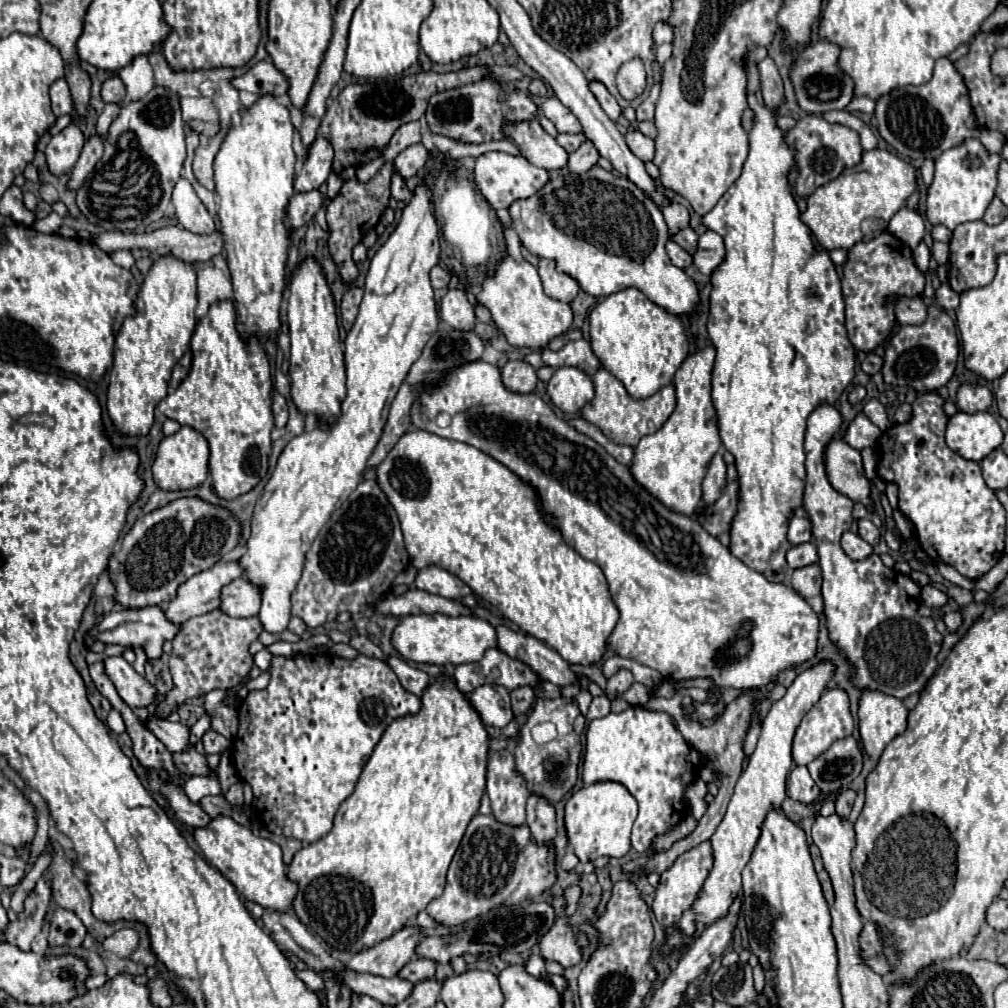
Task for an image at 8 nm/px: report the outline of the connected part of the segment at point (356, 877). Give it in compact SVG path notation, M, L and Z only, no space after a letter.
M440 674L436 682L426 686L420 702L422 708L416 714L396 718L386 728L360 774L356 790L342 802L334 828L318 842L298 850L288 866L288 878L298 882L296 916L326 944L350 954L390 938L442 894L448 866L486 792L490 736L466 694L456 688L450 676Z

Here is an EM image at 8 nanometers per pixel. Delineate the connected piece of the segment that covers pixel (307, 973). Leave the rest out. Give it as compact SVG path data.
M296 970L296 974L298 974L298 978L306 984L308 990L312 990L312 992L316 992L316 990L324 990L324 982L322 982L322 978L318 978L316 972L312 972L312 970L304 970L304 972Z

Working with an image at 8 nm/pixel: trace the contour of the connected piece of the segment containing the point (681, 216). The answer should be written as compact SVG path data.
M670 202L670 206L664 206L664 208L662 208L662 214L664 214L664 220L666 220L670 232L676 232L676 230L688 226L690 212L688 212L688 208L682 206L682 204Z

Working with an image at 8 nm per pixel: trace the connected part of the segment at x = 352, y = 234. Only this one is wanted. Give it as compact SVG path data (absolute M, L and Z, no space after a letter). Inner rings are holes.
M386 162L374 178L370 178L368 182L360 182L358 178L350 178L342 190L338 192L338 196L334 200L330 200L328 208L326 208L326 220L328 220L328 228L330 228L330 240L328 240L328 248L330 248L330 256L336 262L336 266L340 268L340 276L344 284L350 284L358 278L358 266L352 260L352 248L364 238L364 234L368 230L372 230L378 224L378 218L384 214L384 210L390 204L390 178L394 174L394 166L392 162Z

